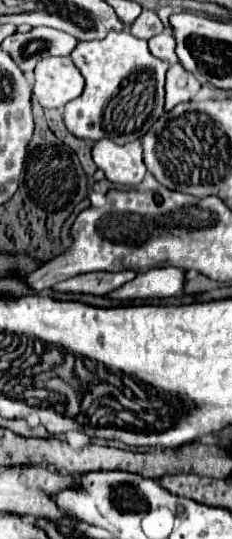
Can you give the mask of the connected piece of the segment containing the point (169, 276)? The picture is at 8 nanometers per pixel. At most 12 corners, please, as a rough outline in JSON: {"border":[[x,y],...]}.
{"border":[[176,267],[138,273],[106,299],[164,299],[184,287]]}

